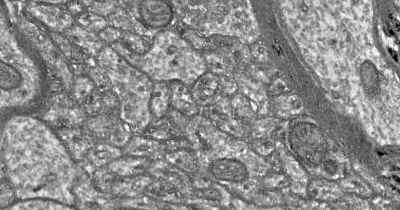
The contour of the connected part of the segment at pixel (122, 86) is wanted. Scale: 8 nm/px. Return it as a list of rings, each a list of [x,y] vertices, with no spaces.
[[[106,44],[92,60],[108,77],[111,91],[119,100],[118,120],[122,122],[133,135],[143,135],[149,124],[154,120],[150,110],[154,82],[140,69],[129,64],[111,45]]]

